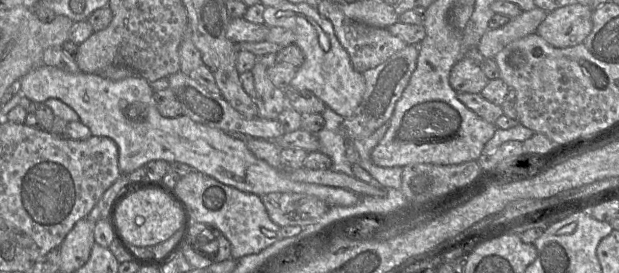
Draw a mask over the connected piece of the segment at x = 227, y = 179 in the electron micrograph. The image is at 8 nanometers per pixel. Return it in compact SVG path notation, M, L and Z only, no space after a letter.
M42 64L24 75L20 79L20 82L22 94L32 102L44 103L49 98L59 99L78 114L80 121L90 129L93 136L112 139L119 150L118 164L121 173L129 174L150 161L164 160L168 163L179 162L187 164L223 184L258 196L264 196L273 192L302 193L314 196L325 202L328 206L353 206L360 200L360 195L347 189L293 180L284 172L275 169L266 161L257 158L248 149L244 138L195 122L185 114L174 118L163 117L157 109L151 83L139 75L113 81L97 73L84 73L80 71L73 74L53 66Z

